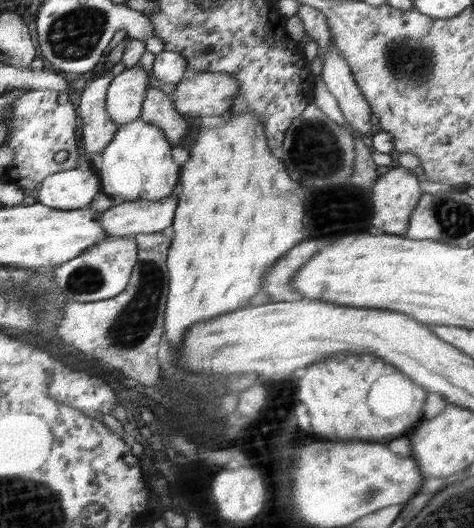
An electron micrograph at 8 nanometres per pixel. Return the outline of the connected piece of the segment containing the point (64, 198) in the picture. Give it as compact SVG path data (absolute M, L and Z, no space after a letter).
M91 165L60 171L41 182L35 199L59 210L79 209L89 205L99 193L99 179L91 173Z

